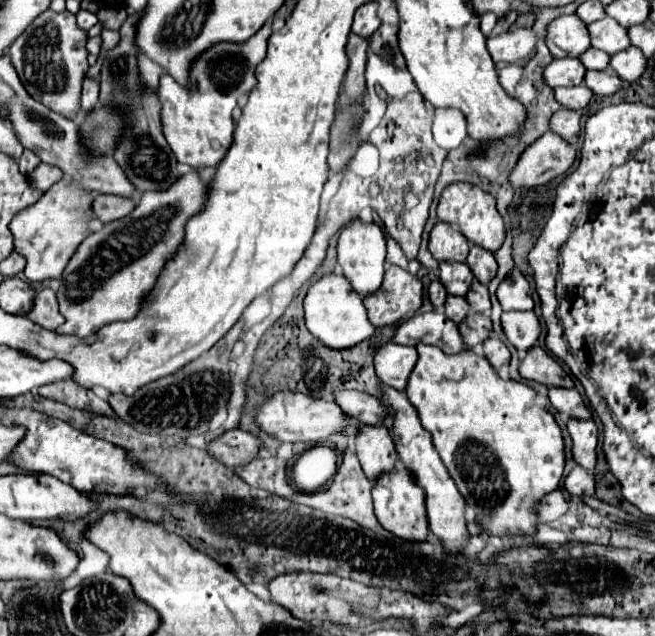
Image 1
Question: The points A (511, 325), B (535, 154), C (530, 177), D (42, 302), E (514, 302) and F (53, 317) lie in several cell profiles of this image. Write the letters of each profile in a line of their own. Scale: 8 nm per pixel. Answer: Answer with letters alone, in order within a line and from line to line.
A
B C
D F
E

